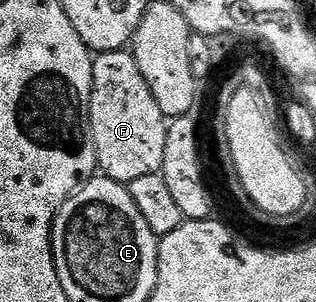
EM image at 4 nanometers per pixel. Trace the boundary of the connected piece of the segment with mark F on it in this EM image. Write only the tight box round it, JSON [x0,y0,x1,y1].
[88,49,169,185]

